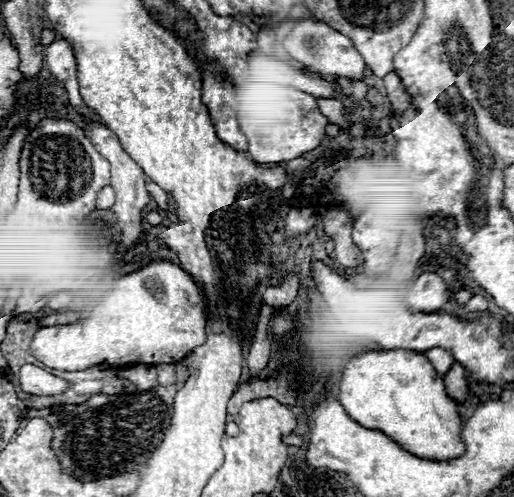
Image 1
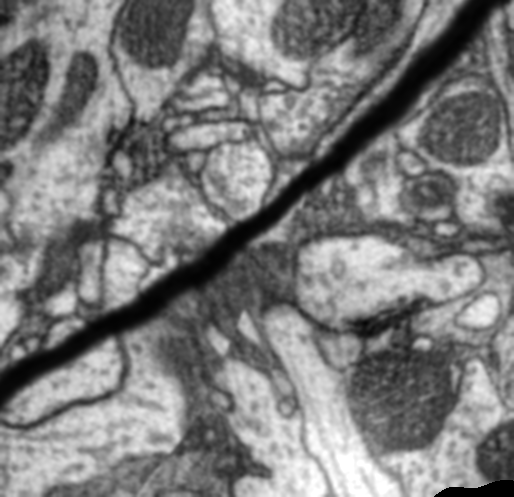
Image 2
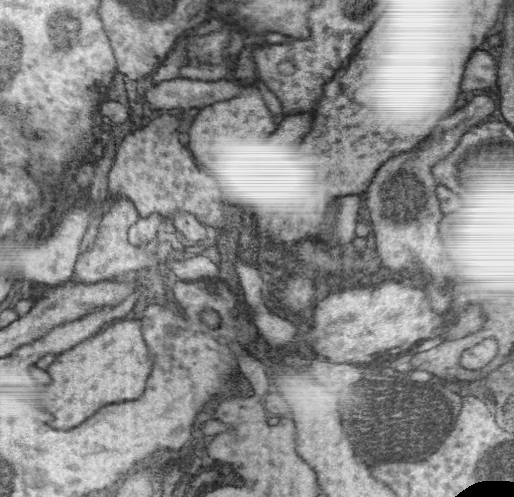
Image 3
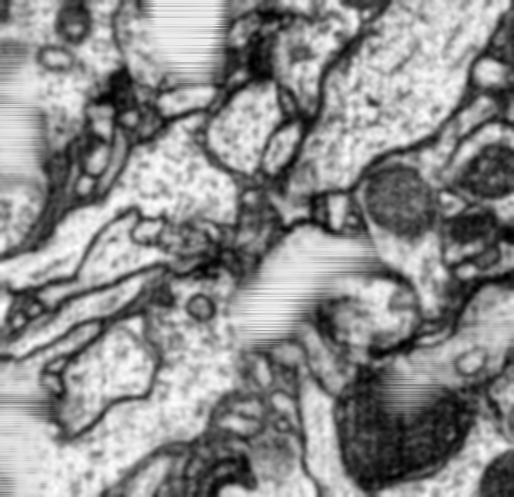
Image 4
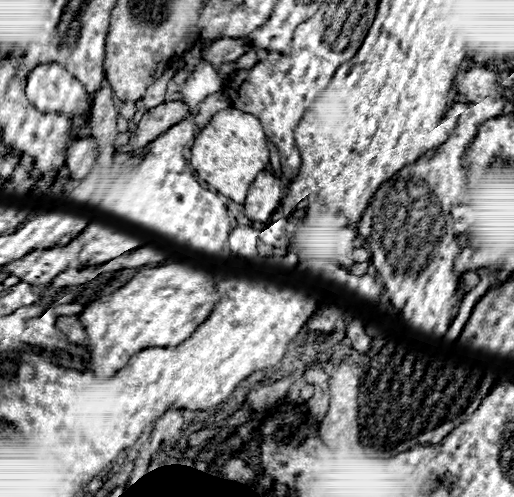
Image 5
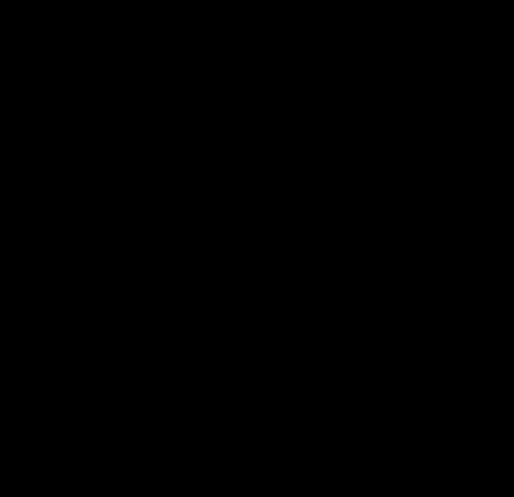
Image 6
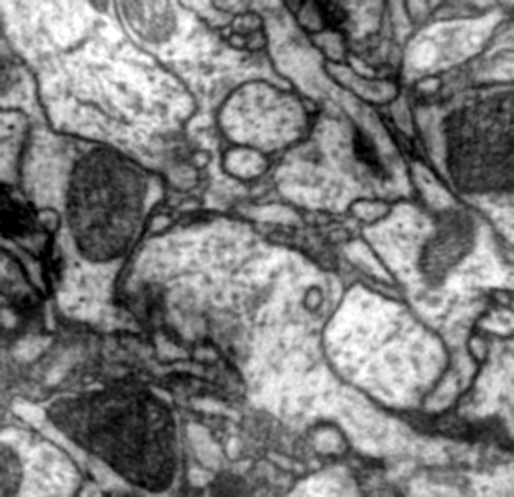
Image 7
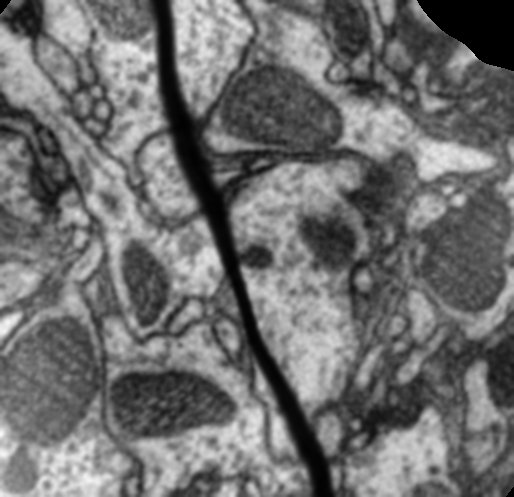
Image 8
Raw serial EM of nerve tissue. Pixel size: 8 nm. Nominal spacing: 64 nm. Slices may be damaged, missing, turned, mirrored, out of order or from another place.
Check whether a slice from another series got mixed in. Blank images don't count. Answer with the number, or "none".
none

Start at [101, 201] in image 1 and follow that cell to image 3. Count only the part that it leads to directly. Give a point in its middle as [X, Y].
[451, 203]

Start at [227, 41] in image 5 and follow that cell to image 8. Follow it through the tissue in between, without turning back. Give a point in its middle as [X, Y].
[83, 104]

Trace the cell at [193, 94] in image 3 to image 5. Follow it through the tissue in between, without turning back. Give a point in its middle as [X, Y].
[153, 123]

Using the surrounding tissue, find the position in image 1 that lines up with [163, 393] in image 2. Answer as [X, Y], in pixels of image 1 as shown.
[310, 410]

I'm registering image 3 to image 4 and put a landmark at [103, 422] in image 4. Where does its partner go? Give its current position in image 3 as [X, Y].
[98, 418]

